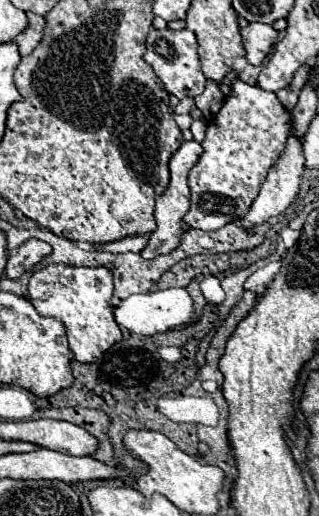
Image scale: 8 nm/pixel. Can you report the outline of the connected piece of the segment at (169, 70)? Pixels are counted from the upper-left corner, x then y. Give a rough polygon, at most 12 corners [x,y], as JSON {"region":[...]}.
{"region":[[150,29],[144,61],[170,95],[204,91],[196,37]]}

